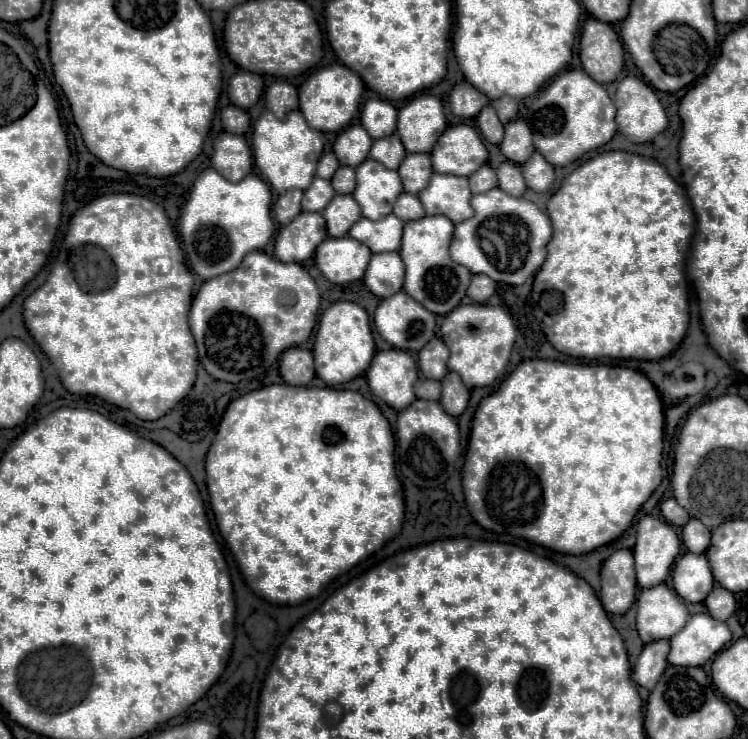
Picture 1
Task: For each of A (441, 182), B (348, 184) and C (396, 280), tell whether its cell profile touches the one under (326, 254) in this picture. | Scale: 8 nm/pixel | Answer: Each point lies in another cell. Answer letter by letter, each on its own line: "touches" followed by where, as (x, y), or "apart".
A: apart
B: apart
C: touches (367, 266)

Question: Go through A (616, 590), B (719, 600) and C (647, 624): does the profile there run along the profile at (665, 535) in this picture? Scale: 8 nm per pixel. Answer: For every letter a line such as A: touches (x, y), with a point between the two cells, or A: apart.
A: touches (634, 569)
B: apart
C: touches (652, 586)

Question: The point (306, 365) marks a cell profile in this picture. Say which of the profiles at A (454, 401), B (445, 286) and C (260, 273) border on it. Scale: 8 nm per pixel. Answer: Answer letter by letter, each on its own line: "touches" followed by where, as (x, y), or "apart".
A: apart
B: apart
C: touches (289, 348)

